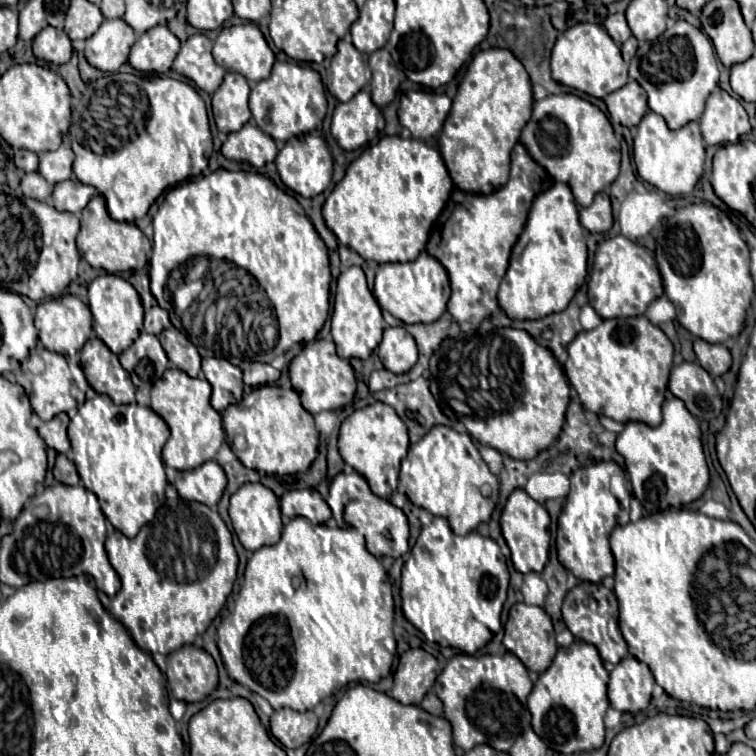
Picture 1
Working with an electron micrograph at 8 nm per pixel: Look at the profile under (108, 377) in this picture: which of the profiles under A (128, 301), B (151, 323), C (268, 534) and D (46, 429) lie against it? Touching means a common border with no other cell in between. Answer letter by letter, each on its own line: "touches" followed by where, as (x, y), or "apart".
A: touches (105, 344)
B: apart
C: apart
D: apart

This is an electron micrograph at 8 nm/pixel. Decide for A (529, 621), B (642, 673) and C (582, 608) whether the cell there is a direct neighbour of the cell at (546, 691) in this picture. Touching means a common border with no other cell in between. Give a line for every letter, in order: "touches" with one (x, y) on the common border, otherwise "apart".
A: touches (551, 662)
B: touches (607, 688)
C: touches (593, 646)

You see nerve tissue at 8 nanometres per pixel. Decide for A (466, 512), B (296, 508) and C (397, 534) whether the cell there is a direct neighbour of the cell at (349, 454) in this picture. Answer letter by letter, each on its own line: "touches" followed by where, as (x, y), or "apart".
A: touches (401, 463)
B: apart
C: touches (369, 485)

